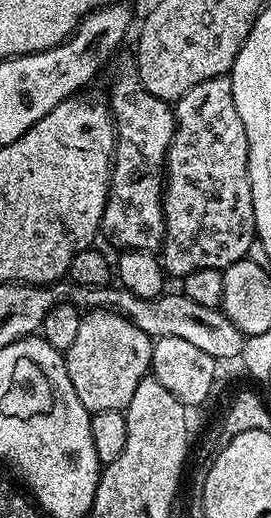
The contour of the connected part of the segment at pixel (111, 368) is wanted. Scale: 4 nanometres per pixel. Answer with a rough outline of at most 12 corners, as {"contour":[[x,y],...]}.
{"contour":[[106,308],[82,313],[65,359],[90,413],[126,409],[152,337]]}

